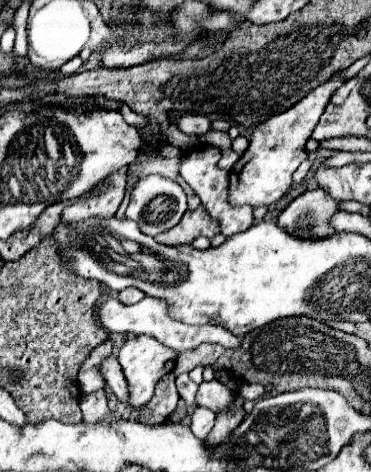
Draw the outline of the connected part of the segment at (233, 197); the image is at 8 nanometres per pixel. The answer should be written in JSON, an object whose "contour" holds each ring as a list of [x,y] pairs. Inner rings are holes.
{"contour":[[[336,71],[326,83],[312,89],[304,99],[294,103],[290,109],[272,115],[270,119],[254,127],[254,133],[250,137],[250,147],[238,159],[238,163],[232,167],[230,173],[228,201],[232,205],[252,205],[252,207],[272,205],[288,191],[288,187],[292,185],[292,173],[298,169],[302,161],[308,159],[304,145],[312,135],[320,115],[324,113],[328,99],[342,83],[344,83],[342,71]]]}

